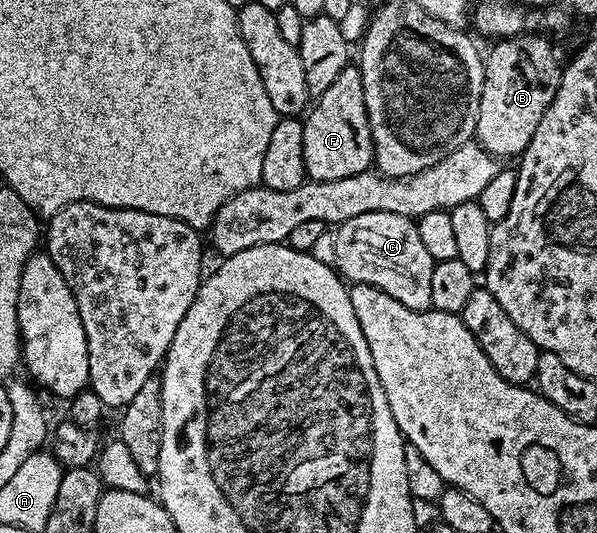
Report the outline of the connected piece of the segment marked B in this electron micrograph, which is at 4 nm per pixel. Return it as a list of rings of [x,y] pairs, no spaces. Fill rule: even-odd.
[[[544,33],[512,35],[508,39],[493,42],[493,47],[483,56],[484,84],[482,97],[478,101],[478,121],[474,139],[491,155],[523,155],[524,150],[530,145],[530,137],[534,137],[534,129],[538,129],[538,121],[542,121],[542,113],[546,113],[550,101],[554,101],[554,93],[558,93],[565,64],[562,59],[560,63],[560,51],[548,39],[551,38]]]

